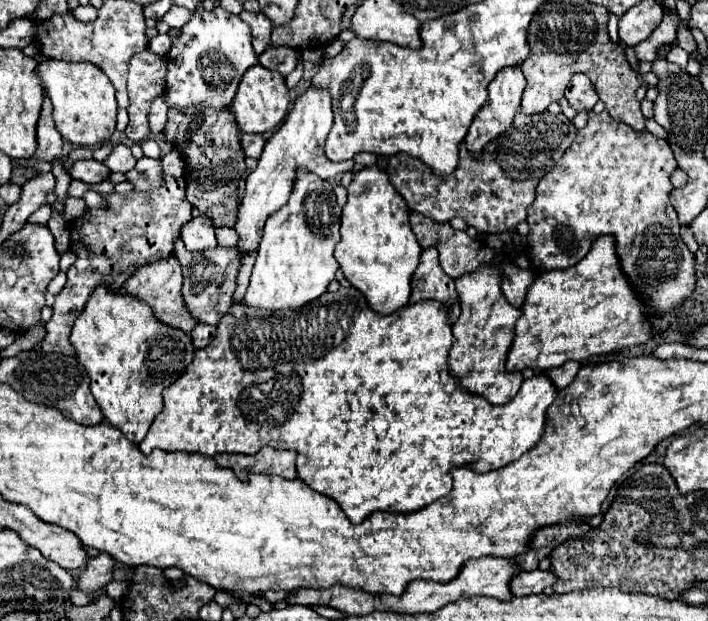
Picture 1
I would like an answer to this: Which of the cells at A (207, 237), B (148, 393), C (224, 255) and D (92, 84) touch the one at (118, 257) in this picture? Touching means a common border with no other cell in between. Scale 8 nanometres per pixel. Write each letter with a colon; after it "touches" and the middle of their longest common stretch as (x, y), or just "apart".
A: touches (183, 226)
B: touches (82, 311)
C: touches (174, 244)
D: apart

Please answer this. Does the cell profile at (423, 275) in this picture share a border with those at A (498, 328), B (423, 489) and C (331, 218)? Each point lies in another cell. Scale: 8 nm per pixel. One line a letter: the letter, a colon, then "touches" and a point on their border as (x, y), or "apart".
A: touches (458, 302)
B: touches (435, 301)
C: apart

